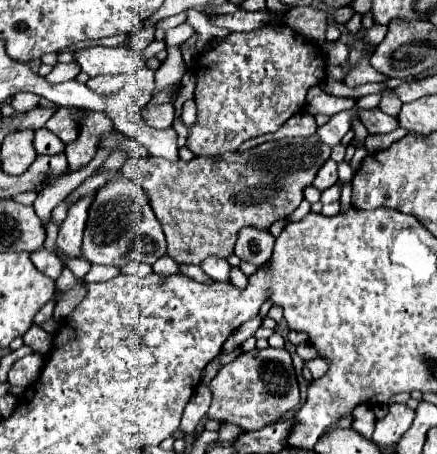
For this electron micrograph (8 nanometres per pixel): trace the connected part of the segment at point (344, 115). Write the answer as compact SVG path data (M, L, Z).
M345 110L345 112L341 112L341 114L331 116L331 120L317 130L319 138L321 138L325 144L329 144L329 146L339 144L341 138L343 138L343 136L347 134L347 130L351 128L351 120L353 120L355 116L357 116L357 110Z

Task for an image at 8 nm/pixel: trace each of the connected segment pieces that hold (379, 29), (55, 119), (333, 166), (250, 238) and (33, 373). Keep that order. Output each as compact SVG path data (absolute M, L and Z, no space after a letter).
M375 24L371 30L367 30L367 32L363 34L363 38L367 38L367 46L373 48L373 46L377 46L377 44L385 38L385 32L387 32L385 26L377 26L377 24Z
M59 108L51 116L51 120L47 122L47 128L51 132L55 132L63 140L63 144L69 144L69 142L73 142L79 136L79 128L81 128L83 116L85 116L85 110L79 110L79 108Z
M327 160L323 164L323 168L317 172L315 180L313 180L313 186L323 192L327 188L331 188L333 184L337 184L337 162L335 160Z
M245 228L245 232L241 232L241 236L237 238L235 254L245 262L261 266L269 262L273 254L273 244L275 238L269 232L261 232L257 228Z
M29 354L25 358L19 358L13 362L8 373L8 382L11 386L31 386L37 382L41 374L41 356L39 354Z

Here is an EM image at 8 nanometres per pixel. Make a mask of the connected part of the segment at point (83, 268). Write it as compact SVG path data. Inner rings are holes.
M79 258L79 260L69 260L69 262L67 262L67 268L69 268L77 278L83 278L83 276L89 272L91 262L87 262L84 258Z

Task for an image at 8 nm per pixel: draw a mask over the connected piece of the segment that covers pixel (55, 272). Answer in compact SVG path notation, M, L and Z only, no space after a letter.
M37 250L31 254L31 262L35 264L35 268L43 274L47 274L49 278L57 278L59 276L59 258L49 252L49 250Z

